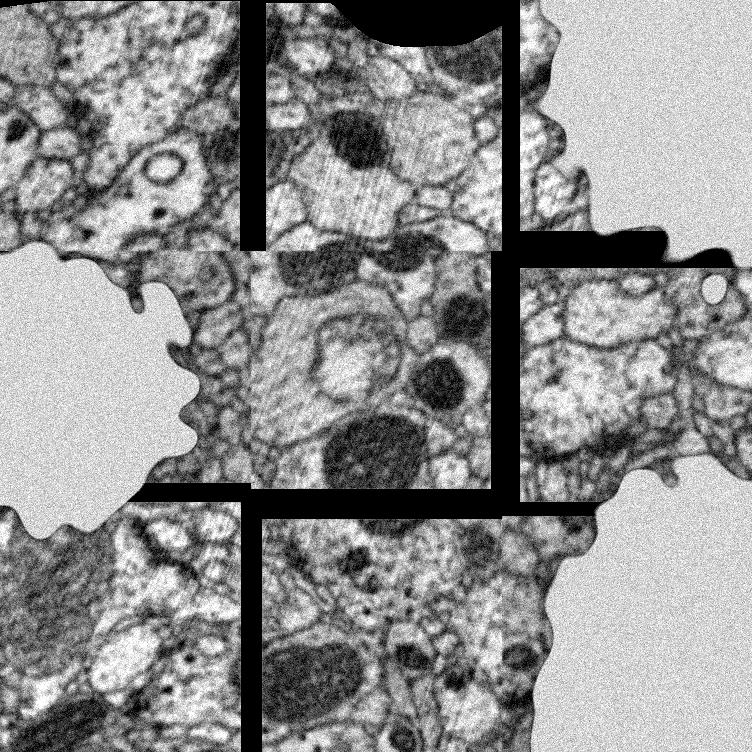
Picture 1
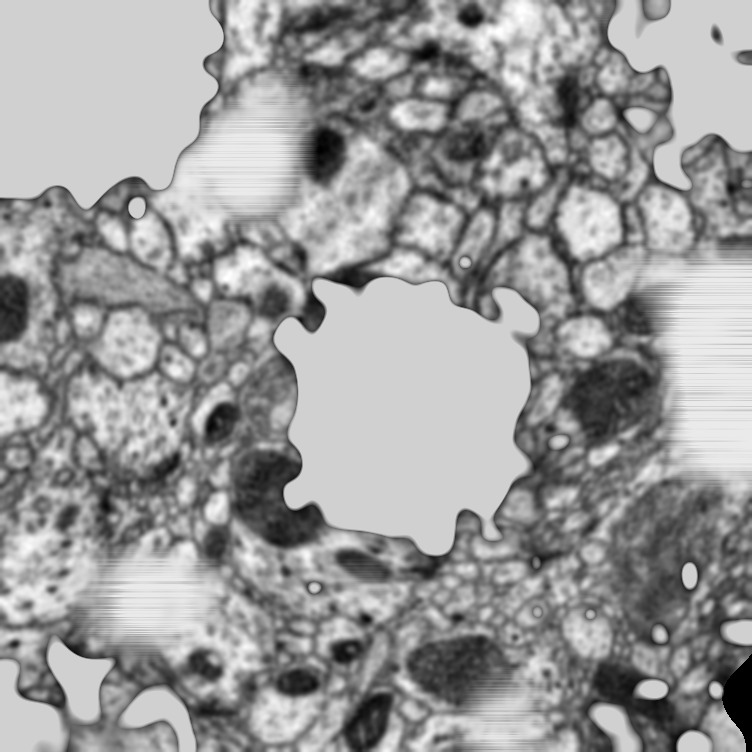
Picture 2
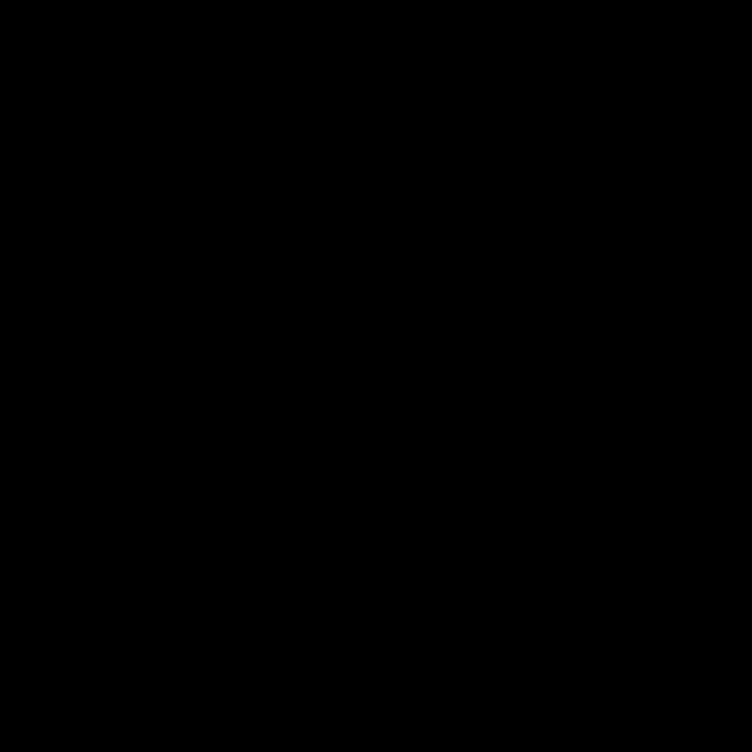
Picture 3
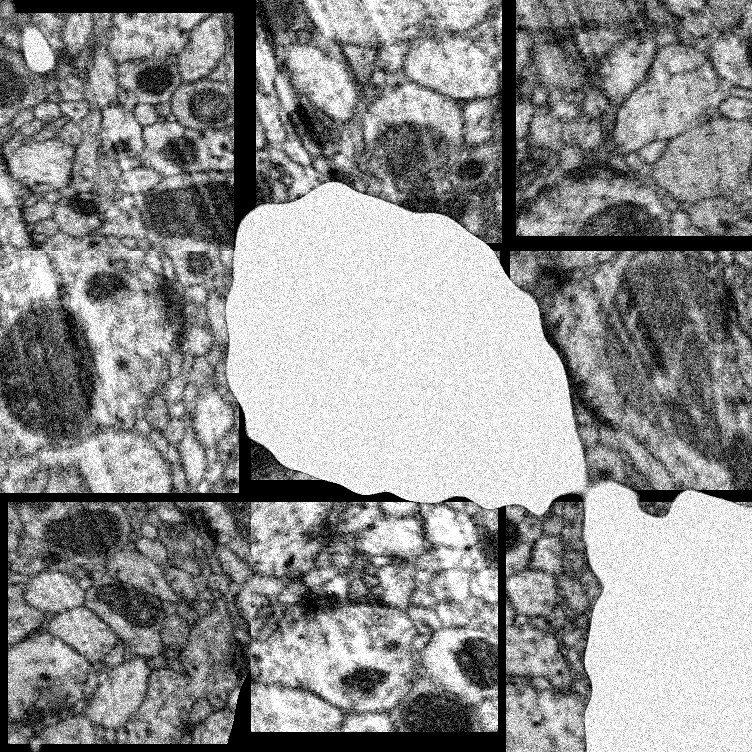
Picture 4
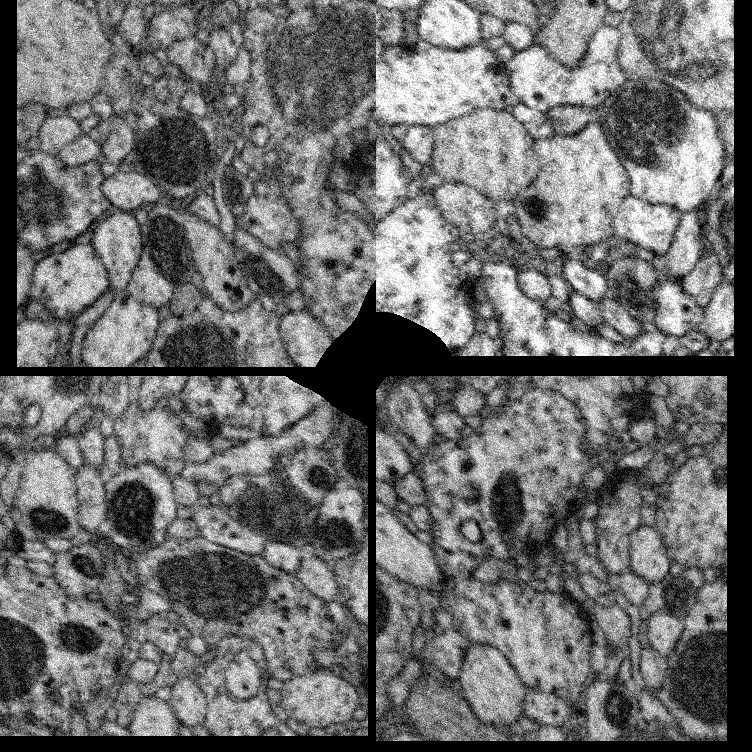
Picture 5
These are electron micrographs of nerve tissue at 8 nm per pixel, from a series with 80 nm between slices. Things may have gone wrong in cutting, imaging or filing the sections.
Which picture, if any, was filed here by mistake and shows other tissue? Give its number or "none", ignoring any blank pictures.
none

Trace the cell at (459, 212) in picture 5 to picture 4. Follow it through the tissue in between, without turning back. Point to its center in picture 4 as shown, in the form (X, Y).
(716, 214)

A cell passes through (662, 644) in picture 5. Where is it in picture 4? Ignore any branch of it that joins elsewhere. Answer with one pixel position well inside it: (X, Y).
(492, 584)

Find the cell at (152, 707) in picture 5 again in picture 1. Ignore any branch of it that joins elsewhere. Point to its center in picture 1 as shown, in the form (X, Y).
(213, 525)

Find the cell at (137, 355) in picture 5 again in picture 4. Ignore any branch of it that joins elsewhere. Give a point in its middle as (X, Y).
(117, 699)

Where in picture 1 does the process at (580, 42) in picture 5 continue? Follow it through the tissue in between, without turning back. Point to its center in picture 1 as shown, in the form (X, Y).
(461, 311)

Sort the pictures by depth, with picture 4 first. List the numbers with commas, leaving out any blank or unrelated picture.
4, 1, 2, 5

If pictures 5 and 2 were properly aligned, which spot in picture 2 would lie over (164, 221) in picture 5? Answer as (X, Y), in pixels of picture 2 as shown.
(642, 326)

